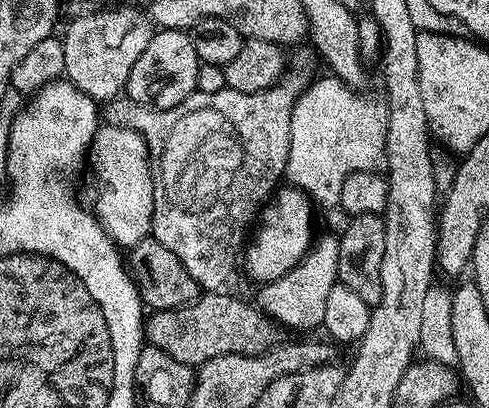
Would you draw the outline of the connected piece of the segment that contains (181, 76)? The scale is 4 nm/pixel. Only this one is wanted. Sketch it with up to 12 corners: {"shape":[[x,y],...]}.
{"shape":[[156,30],[126,94],[177,105],[197,88],[186,30]]}

